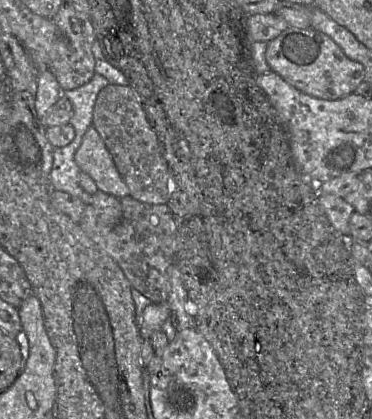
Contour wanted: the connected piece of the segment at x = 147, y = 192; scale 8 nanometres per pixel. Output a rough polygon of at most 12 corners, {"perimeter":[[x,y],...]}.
{"perimeter":[[134,89],[98,93],[92,122],[129,197],[168,205],[169,168]]}

